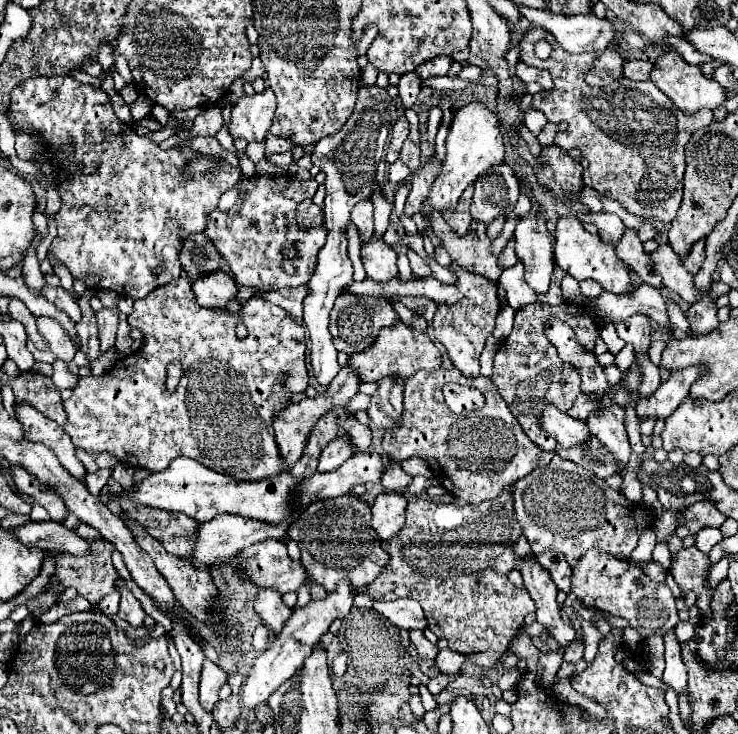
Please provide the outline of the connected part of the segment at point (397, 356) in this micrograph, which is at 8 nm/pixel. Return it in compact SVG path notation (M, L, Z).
M398 321L396 327L382 329L380 337L370 349L350 355L348 365L358 373L362 381L378 381L388 375L400 375L402 379L408 379L420 369L428 369L428 371L440 369L440 349L430 341L426 333Z

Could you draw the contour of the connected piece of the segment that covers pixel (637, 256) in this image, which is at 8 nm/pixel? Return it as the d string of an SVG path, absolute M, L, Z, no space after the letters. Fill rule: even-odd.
M626 229L624 237L620 239L620 243L616 245L616 253L618 257L628 263L630 267L636 269L636 273L640 275L640 279L656 289L662 289L662 281L660 281L660 275L654 273L652 269L652 259L648 257L648 253L644 251L642 247L642 241L638 239L636 231L634 229Z

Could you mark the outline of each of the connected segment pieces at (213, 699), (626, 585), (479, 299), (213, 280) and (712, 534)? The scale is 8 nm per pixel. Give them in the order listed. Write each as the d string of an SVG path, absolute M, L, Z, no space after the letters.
M204 661L202 679L200 679L200 705L204 707L204 711L208 711L208 713L214 711L216 703L220 701L218 691L226 683L226 679L228 679L226 671L222 671L212 661Z
M600 549L584 553L582 561L572 567L572 593L588 607L610 615L620 615L634 627L644 639L652 635L664 635L680 621L676 609L676 597L666 583L650 579L640 567L628 561L620 561Z
M456 263L450 265L450 271L456 273L456 277L458 277L456 287L464 293L464 299L454 305L438 305L438 313L432 321L434 337L444 345L444 349L456 369L460 369L466 377L478 377L480 375L478 359L484 349L484 341L488 335L492 335L496 317L500 313L500 301L496 297L496 283L488 281L486 277L464 271Z
M216 271L196 279L192 283L192 291L196 295L198 305L218 309L218 307L226 307L236 297L238 285L230 273Z
M708 527L708 529L702 529L700 533L696 533L694 539L696 539L694 545L696 545L702 553L710 553L710 549L712 549L716 543L722 541L722 533L720 533L720 529L716 529L716 527Z

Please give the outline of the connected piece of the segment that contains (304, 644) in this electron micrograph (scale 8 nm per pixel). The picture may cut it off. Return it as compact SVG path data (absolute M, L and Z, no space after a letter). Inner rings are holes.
M340 581L340 585L332 593L326 595L326 599L310 601L304 607L294 607L292 609L292 615L286 621L284 629L276 635L270 635L268 649L264 649L262 655L254 659L254 665L252 665L248 677L242 685L242 703L244 703L244 707L254 709L256 705L266 703L268 697L304 665L304 659L312 653L312 649L320 641L320 637L324 633L328 633L332 621L334 619L344 619L350 613L354 595L356 595L356 591L352 589L350 581Z

